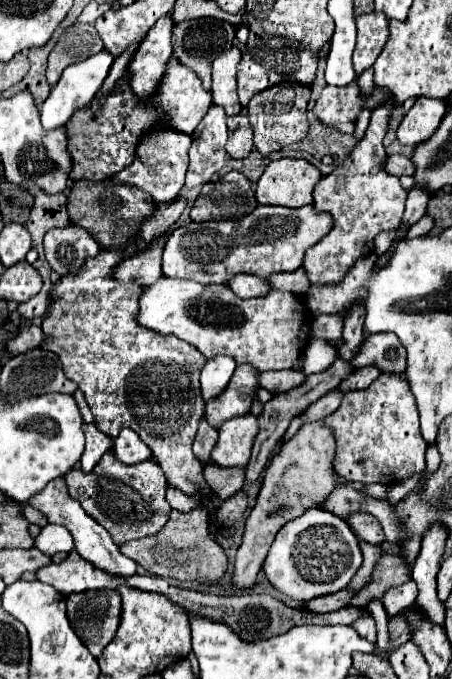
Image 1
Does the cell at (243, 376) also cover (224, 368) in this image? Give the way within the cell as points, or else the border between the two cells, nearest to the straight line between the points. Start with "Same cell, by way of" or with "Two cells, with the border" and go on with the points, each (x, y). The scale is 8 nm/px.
Two cells, with the border (205, 402), (210, 402), (222, 394), (222, 391), (228, 387), (228, 383), (230, 383), (230, 379), (232, 379), (232, 375), (234, 375), (238, 365)

